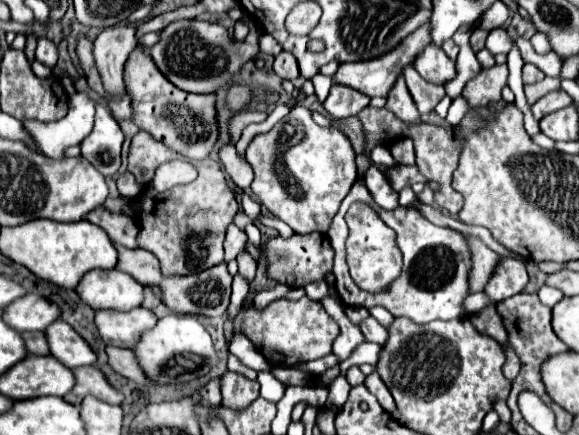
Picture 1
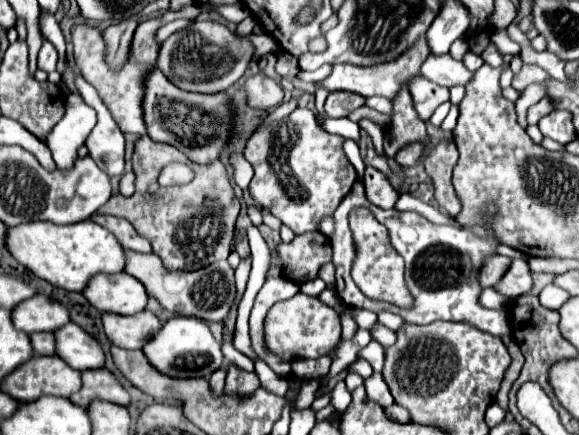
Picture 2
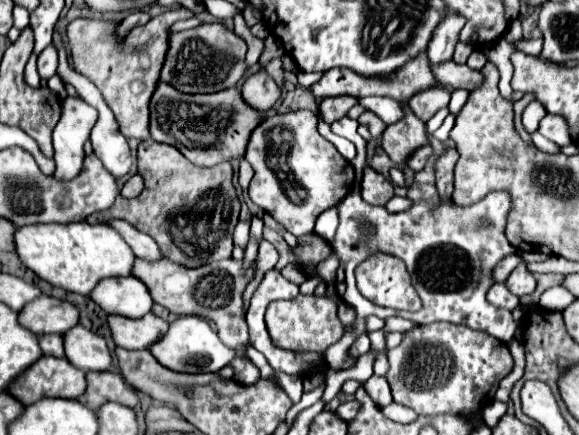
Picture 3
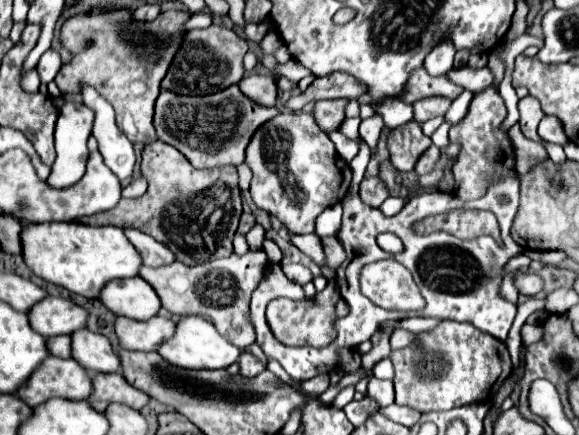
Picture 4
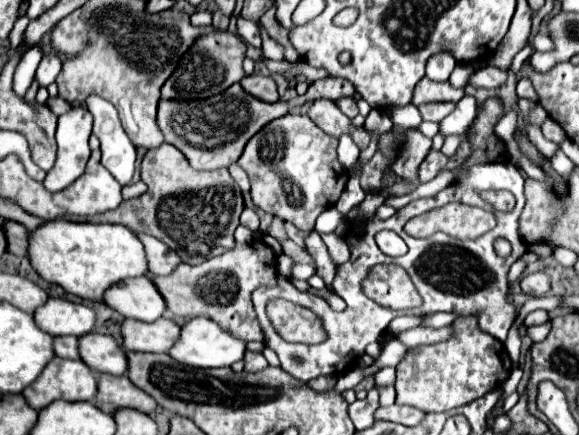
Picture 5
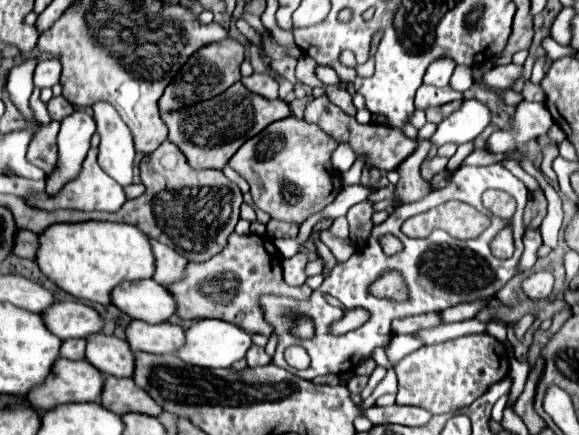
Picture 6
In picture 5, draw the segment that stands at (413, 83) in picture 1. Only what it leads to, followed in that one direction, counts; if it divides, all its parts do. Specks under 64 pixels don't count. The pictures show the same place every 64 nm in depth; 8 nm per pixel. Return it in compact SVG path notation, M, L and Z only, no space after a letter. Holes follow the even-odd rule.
M440 102L440 104L422 104L422 106L418 106L418 110L422 112L422 118L424 120L432 120L432 122L440 122L454 108L456 108L454 102Z

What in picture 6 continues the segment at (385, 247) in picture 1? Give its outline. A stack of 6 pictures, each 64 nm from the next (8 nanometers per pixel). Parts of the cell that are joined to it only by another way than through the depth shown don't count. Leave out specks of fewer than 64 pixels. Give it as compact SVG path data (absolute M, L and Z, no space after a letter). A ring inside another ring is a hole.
M388 272L384 274L374 286L372 286L372 292L378 294L378 296L388 296L388 298L394 298L394 300L404 300L404 280L398 272Z

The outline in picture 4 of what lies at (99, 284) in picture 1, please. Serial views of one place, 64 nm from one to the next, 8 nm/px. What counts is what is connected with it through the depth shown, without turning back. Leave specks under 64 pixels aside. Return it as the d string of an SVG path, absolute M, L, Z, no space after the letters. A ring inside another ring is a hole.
M140 276L128 280L112 280L100 292L100 302L116 316L134 320L150 320L162 308L154 288Z

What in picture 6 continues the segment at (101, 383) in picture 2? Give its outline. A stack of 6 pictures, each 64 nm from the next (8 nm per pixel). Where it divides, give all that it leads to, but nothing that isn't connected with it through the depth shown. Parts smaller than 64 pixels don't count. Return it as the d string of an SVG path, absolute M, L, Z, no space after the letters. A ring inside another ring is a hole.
M106 376L100 404L104 404L104 408L116 414L128 414L128 412L140 412L148 416L162 414L162 408L142 388L138 388L132 378Z

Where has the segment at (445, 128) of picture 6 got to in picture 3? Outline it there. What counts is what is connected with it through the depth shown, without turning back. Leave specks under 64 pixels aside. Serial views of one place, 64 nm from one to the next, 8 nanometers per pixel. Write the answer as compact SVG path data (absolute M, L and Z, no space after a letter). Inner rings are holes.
M456 90L456 92L452 94L452 100L450 100L450 104L448 104L448 110L450 110L450 114L458 116L458 114L460 114L460 108L464 108L466 100L468 100L468 90Z

